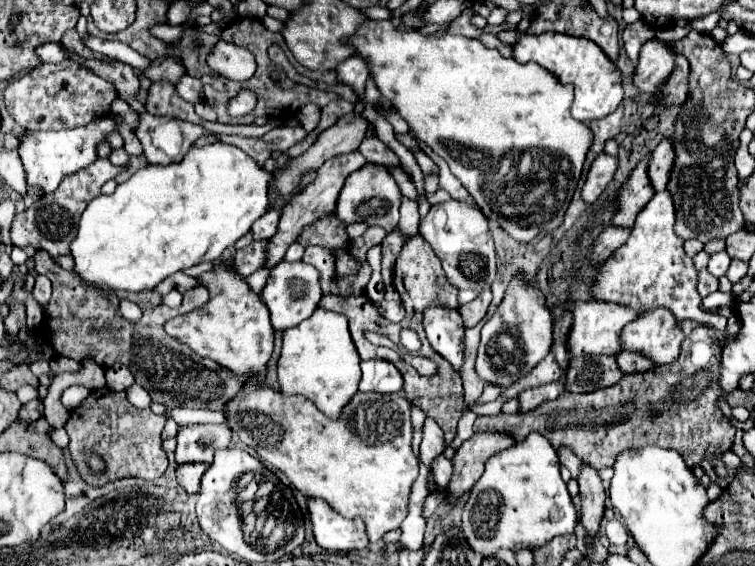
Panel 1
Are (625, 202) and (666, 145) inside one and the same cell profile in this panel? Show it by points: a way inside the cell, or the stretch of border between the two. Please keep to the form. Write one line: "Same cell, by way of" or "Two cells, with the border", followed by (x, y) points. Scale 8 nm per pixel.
Two cells, with the border (649, 155), (649, 162), (647, 165), (648, 178), (655, 193)

